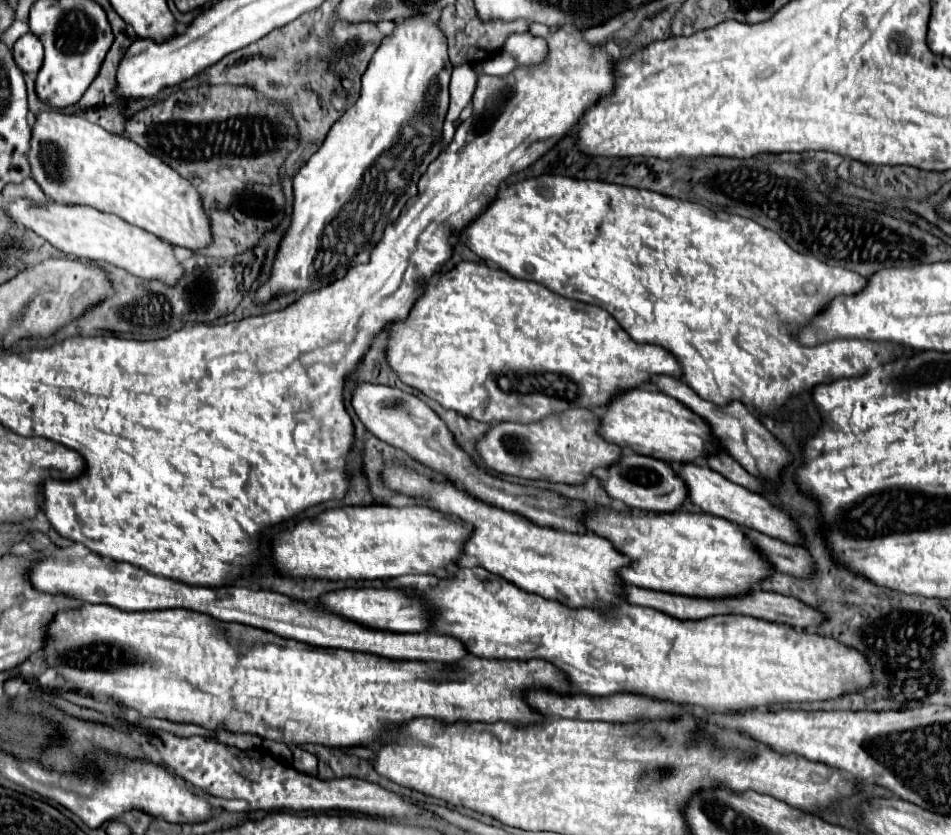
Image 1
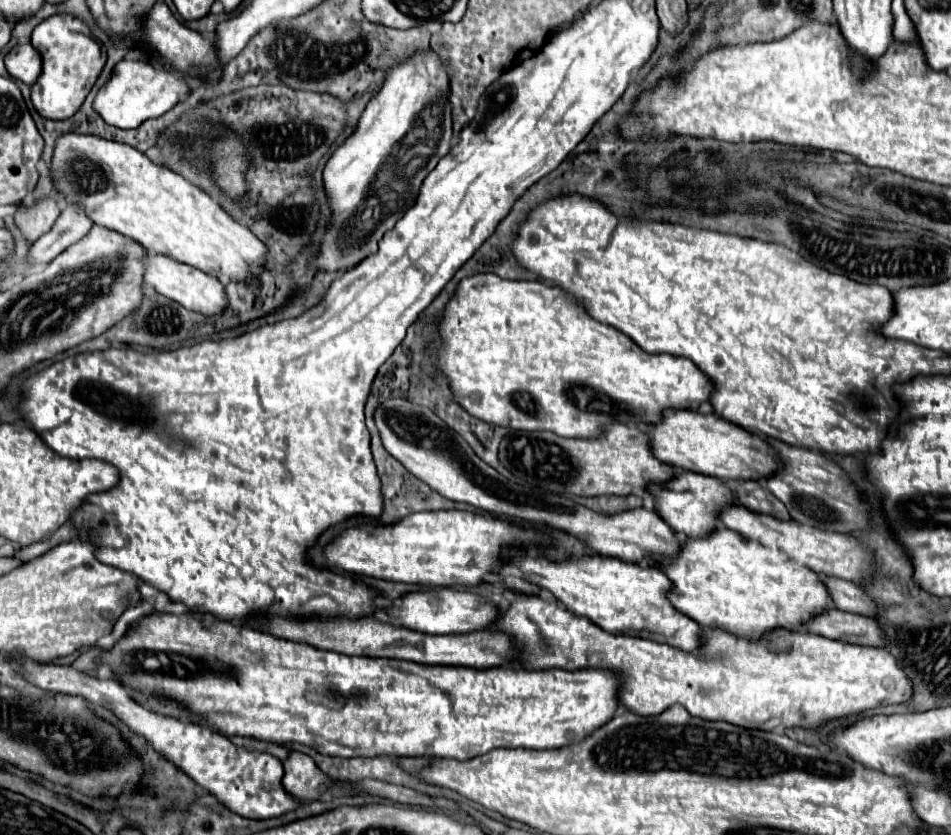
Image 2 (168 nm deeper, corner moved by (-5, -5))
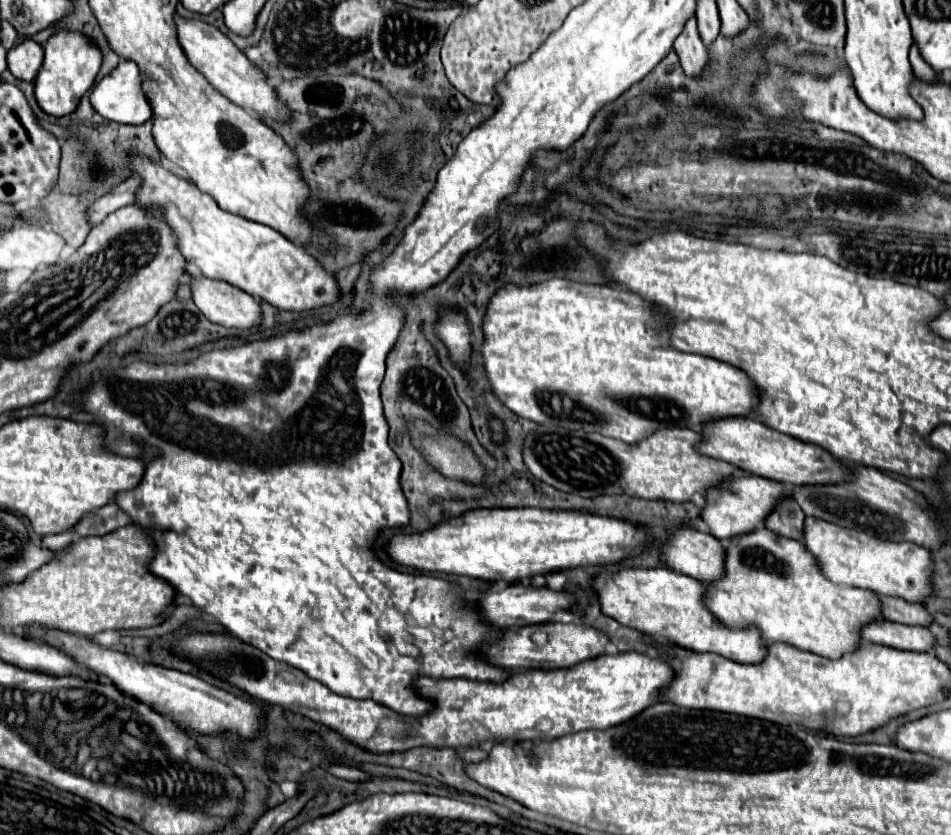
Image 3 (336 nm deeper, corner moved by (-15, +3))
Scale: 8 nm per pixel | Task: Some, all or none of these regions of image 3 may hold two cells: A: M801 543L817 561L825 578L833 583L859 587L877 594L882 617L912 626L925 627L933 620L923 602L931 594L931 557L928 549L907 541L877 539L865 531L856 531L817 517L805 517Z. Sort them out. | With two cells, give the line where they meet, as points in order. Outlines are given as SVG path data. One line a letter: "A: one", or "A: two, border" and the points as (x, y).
A: two, border (877, 594), (901, 596), (910, 602), (920, 602), (922, 604)

